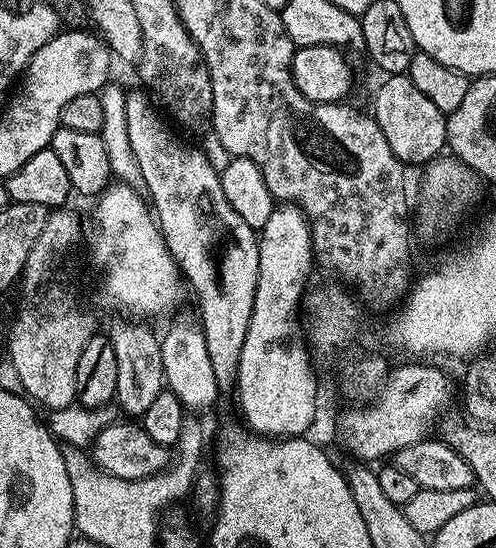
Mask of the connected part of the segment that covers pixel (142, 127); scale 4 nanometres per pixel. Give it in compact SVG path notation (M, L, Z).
M143 89L131 90L126 93L126 133L130 136L130 152L134 152L134 160L138 160L138 172L143 189L148 189L147 197L150 199L151 209L154 211L156 224L159 226L166 248L170 252L170 256L175 260L176 266L181 275L194 293L200 297L200 314L198 313L198 321L204 327L204 335L206 336L206 352L210 352L210 364L214 364L214 380L218 384L221 392L231 391L236 384L236 373L238 372L238 360L242 356L242 343L246 340L246 328L250 328L250 316L254 312L254 292L258 284L258 234L250 228L250 224L246 224L246 220L242 220L242 216L238 216L238 212L234 212L234 208L230 208L230 200L226 200L226 192L222 192L222 184L220 183L220 172L215 171L210 160L204 154L203 149L199 145L191 146L188 142L183 142L177 131L171 125L160 119L158 111L152 107L153 99L149 97Z

